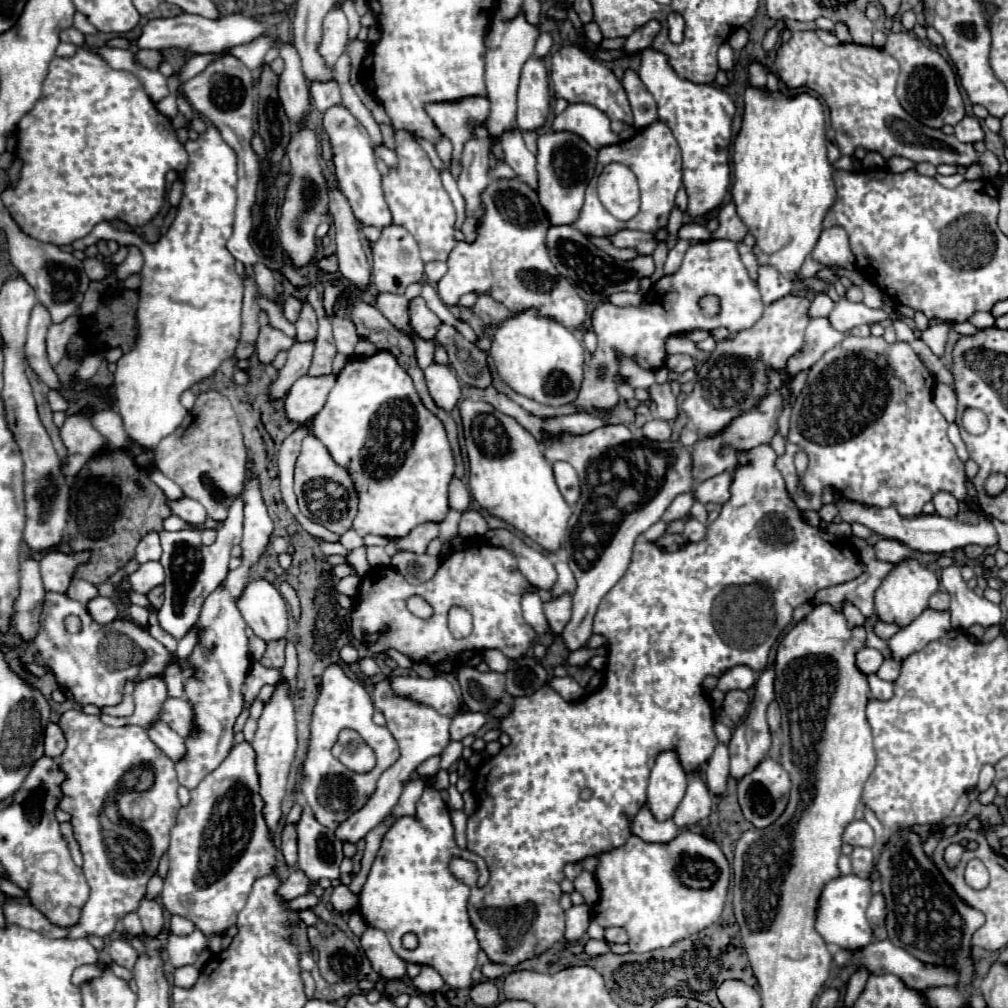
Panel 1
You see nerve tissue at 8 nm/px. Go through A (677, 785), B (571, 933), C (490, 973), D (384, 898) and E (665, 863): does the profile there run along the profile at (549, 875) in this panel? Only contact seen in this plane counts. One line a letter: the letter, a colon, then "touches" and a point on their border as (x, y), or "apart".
A: touches (653, 765)
B: touches (565, 926)
C: touches (499, 963)
D: touches (486, 865)
E: touches (615, 846)

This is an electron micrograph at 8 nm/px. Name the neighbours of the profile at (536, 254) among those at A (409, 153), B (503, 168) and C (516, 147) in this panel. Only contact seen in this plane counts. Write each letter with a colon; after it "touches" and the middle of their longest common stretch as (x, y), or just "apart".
A: touches (450, 250)
B: touches (503, 177)
C: touches (525, 183)

